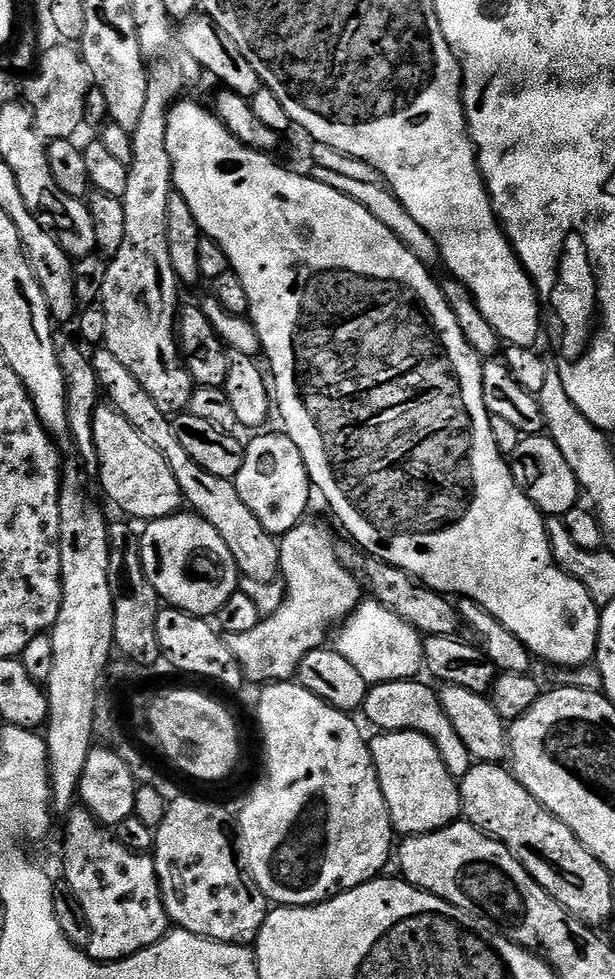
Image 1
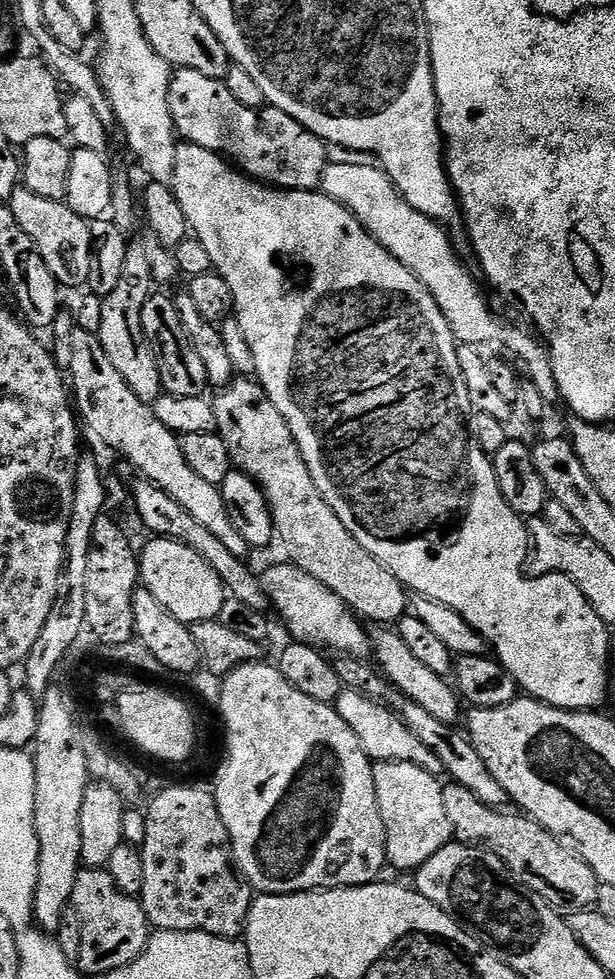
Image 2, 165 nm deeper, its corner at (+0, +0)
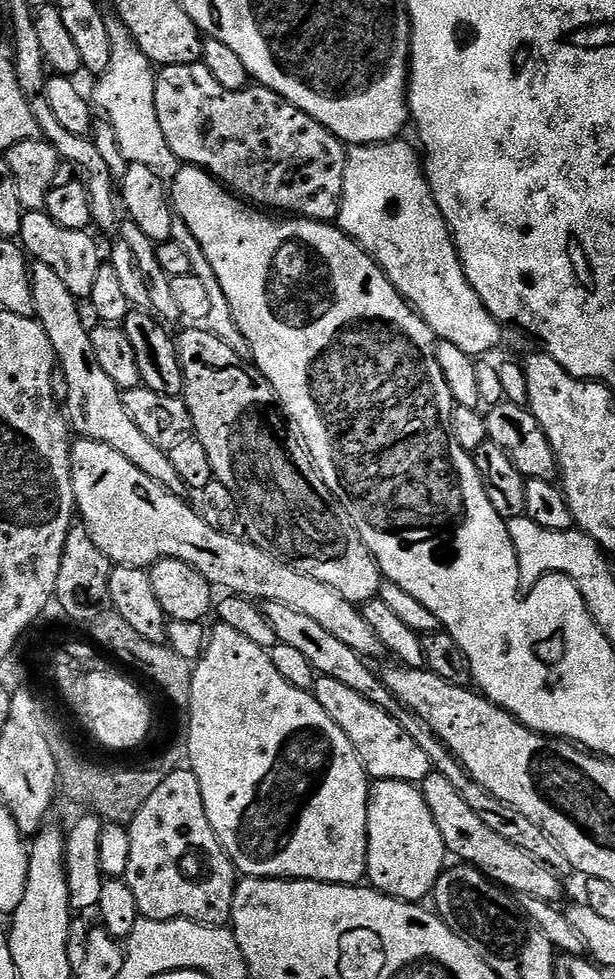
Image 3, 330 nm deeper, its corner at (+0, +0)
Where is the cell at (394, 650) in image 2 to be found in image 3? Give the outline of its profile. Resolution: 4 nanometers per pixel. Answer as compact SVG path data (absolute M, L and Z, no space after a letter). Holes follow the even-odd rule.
M77 439L72 446L72 485L79 519L88 525L88 533L94 538L94 544L98 546L98 550L102 550L102 554L111 558L113 565L125 564L131 568L148 570L159 560L181 560L194 566L194 570L202 573L209 584L217 589L228 588L224 590L238 596L247 596L253 602L282 602L314 618L314 622L319 622L330 634L334 634L334 638L346 642L346 646L350 646L350 650L354 650L359 656L373 658L372 656L385 655L384 643L364 617L363 611L342 598L342 594L338 594L334 586L326 586L326 582L318 582L318 578L310 578L310 574L302 574L302 570L290 566L285 560L279 560L269 552L263 552L257 544L247 539L235 540L235 535L214 530L214 526L207 524L193 505L192 509L186 501L180 500L184 498L177 493L154 482L150 474L142 474L142 470L138 470L138 466L130 462L130 458L122 458L118 450L97 440Z

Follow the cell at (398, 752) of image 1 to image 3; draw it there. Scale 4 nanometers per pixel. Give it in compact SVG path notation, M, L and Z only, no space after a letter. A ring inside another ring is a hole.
M378 780L371 785L368 794L368 874L367 883L395 900L424 902L435 893L436 883L444 873L450 853L442 842L442 830L434 822L434 814L426 804L423 791L416 784L404 780Z

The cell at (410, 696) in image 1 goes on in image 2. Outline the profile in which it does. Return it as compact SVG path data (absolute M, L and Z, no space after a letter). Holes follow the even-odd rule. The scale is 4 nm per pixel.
M344 688L334 705L336 712L354 730L362 750L367 754L369 760L401 760L402 762L414 762L422 766L430 774L438 777L445 775L442 762L438 762L435 752L431 752L406 725L400 721L400 717L388 707L387 704L380 703L379 700L371 700L366 694L355 692L352 688Z

